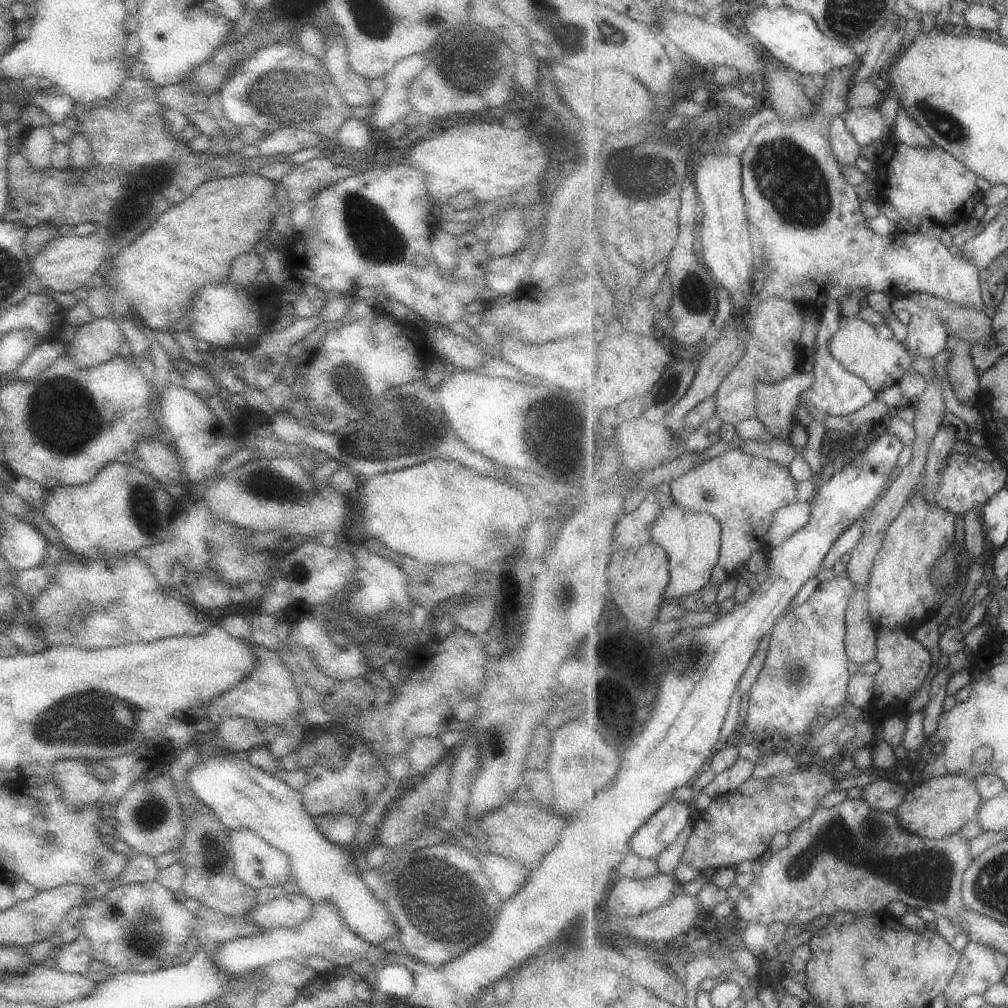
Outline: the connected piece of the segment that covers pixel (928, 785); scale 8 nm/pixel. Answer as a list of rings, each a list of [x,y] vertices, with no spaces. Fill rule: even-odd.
[[[940,775],[924,780],[919,786],[912,786],[906,800],[895,810],[901,818],[901,825],[911,833],[928,837],[931,839],[941,839],[959,833],[970,820],[978,818],[980,811],[986,804],[974,778],[964,775]]]

